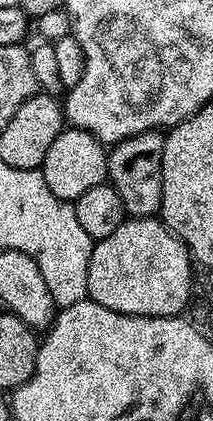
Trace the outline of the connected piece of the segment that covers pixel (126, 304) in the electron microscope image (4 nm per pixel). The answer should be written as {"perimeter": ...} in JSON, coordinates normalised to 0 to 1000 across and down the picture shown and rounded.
{"perimeter":[[[601,518],[507,565],[446,577],[413,622],[418,710],[606,751],[854,751],[911,684],[911,637],[873,582],[742,518]]]}

